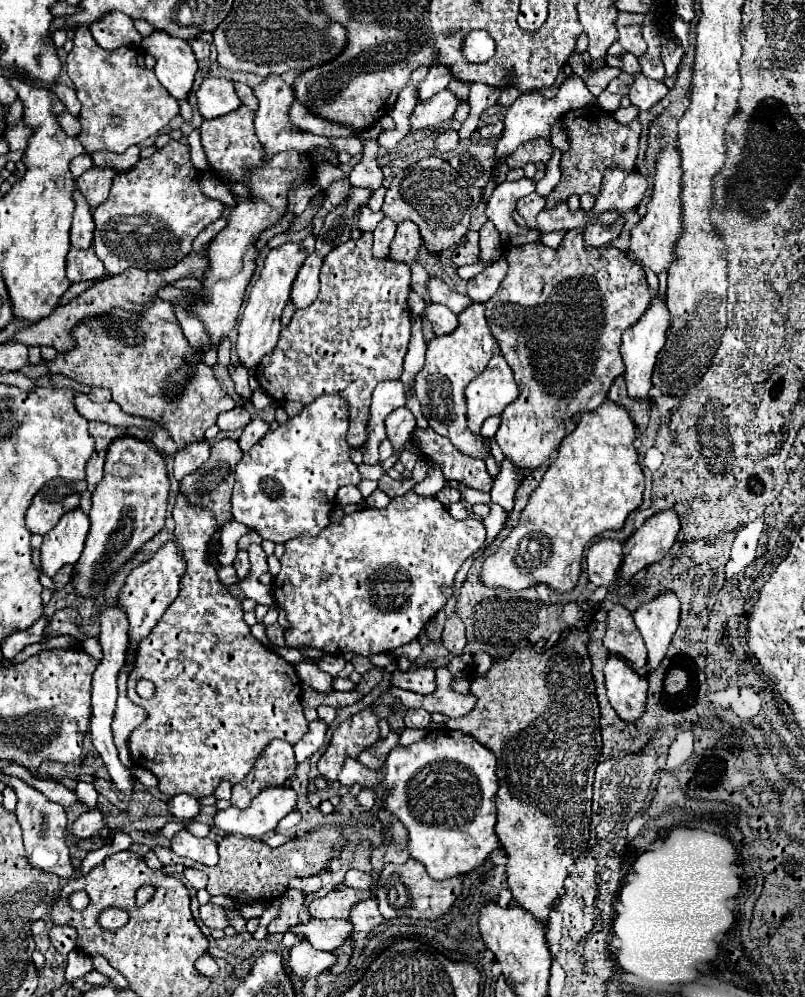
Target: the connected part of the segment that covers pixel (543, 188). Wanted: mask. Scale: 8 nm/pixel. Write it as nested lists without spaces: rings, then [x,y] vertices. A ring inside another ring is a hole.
[[[554,148],[553,156],[547,163],[545,176],[537,181],[535,192],[546,197],[558,184],[561,177],[560,170],[561,152]]]

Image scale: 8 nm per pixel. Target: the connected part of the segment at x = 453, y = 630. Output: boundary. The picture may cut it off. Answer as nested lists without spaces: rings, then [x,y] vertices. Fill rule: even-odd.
[[[451,614],[445,620],[441,642],[455,656],[463,652],[463,648],[465,648],[465,626],[463,626],[463,622],[461,622],[461,618],[457,614]]]

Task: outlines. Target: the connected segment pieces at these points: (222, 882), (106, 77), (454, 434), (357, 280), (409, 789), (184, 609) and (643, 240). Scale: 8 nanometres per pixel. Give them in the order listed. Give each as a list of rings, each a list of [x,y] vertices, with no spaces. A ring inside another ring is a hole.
[[[327,824],[311,832],[311,838],[295,838],[285,842],[279,848],[269,848],[261,840],[253,838],[239,838],[239,836],[225,836],[219,844],[219,864],[217,866],[203,866],[199,862],[175,856],[169,848],[153,848],[157,858],[167,864],[183,864],[187,868],[199,868],[207,874],[209,881],[206,887],[211,896],[224,895],[235,898],[241,904],[253,900],[271,900],[285,892],[287,880],[293,876],[315,876],[327,868],[329,860],[337,850],[345,844],[345,830],[337,824]],[[249,846],[249,850],[245,850]]]
[[[89,28],[75,30],[73,50],[67,54],[65,70],[81,102],[79,142],[87,152],[109,150],[123,154],[129,146],[157,134],[179,114],[179,102],[159,84],[155,72],[145,68],[141,50],[127,46],[103,50],[93,40]],[[113,116],[117,116],[117,128],[113,128]]]
[[[473,304],[471,308],[463,310],[459,316],[459,326],[453,334],[437,336],[427,344],[427,360],[423,370],[415,378],[415,396],[421,402],[423,416],[427,418],[429,426],[451,440],[459,452],[465,456],[475,456],[485,460],[489,456],[489,450],[485,448],[485,438],[475,436],[467,428],[467,404],[463,398],[463,388],[487,368],[491,356],[497,350],[497,340],[489,332],[483,304]]]
[[[365,232],[359,240],[349,240],[333,248],[321,266],[321,292],[319,298],[305,310],[297,310],[291,324],[281,330],[281,338],[257,368],[259,386],[275,400],[297,400],[301,404],[313,402],[327,392],[339,392],[351,406],[349,446],[361,448],[367,442],[367,422],[371,408],[371,392],[383,380],[397,380],[403,374],[403,358],[411,338],[411,310],[407,294],[411,290],[411,266],[397,260],[375,260],[372,255],[373,234]]]
[[[437,730],[429,732],[421,742],[415,742],[409,748],[393,748],[385,760],[385,766],[379,772],[365,768],[359,760],[347,758],[339,774],[339,782],[345,786],[353,786],[355,782],[359,782],[365,788],[377,788],[377,796],[385,794],[383,806],[389,808],[389,812],[395,814],[409,832],[411,858],[421,862],[431,878],[447,880],[473,872],[499,846],[499,838],[495,834],[497,810],[493,800],[499,788],[495,766],[495,754],[483,748],[483,744],[479,744],[477,740],[473,740],[473,736],[467,736],[459,730]]]
[[[183,492],[175,498],[173,508],[175,538],[179,550],[187,562],[187,572],[181,578],[181,592],[177,600],[167,608],[159,624],[151,630],[147,640],[141,640],[137,652],[137,664],[129,674],[127,698],[147,712],[147,720],[137,726],[129,736],[129,752],[135,766],[151,770],[159,784],[157,788],[169,798],[177,794],[191,794],[195,798],[211,796],[221,780],[239,784],[255,766],[255,760],[263,748],[275,740],[299,742],[307,732],[307,720],[299,702],[301,680],[287,660],[273,650],[267,650],[249,632],[243,622],[243,608],[227,588],[219,582],[215,566],[205,560],[207,544],[219,530],[219,524],[211,512],[193,506]],[[147,678],[155,684],[157,694],[151,700],[139,698],[135,692],[137,680]]]
[[[665,148],[657,158],[657,174],[655,174],[655,188],[653,198],[649,202],[647,214],[641,222],[631,230],[631,244],[629,252],[633,258],[645,268],[653,270],[655,274],[665,272],[671,262],[675,262],[675,240],[679,240],[679,232],[683,232],[681,222],[681,158],[677,148]]]

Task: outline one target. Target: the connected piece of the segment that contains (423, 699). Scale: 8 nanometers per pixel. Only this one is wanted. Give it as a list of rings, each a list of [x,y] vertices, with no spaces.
[[[443,666],[437,668],[437,690],[433,694],[413,694],[409,690],[399,690],[391,688],[391,692],[401,700],[403,706],[407,708],[425,708],[427,712],[439,712],[447,718],[461,718],[471,708],[475,708],[475,696],[471,692],[461,694],[453,690],[453,676],[451,672]]]

